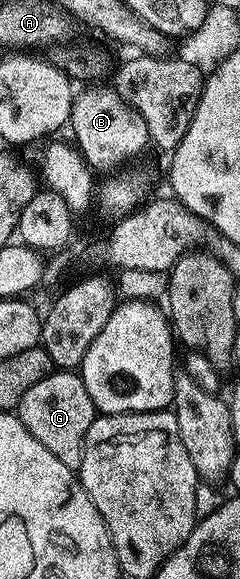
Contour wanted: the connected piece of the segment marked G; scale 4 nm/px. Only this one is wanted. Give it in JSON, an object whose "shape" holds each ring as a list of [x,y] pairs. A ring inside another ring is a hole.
{"shape":[[[54,370],[43,382],[35,382],[27,394],[17,403],[16,415],[21,417],[23,426],[31,430],[63,466],[77,470],[83,462],[83,450],[87,430],[91,430],[91,422],[95,419],[95,409],[91,402],[91,394],[87,394],[87,386],[80,375],[73,370]]]}

